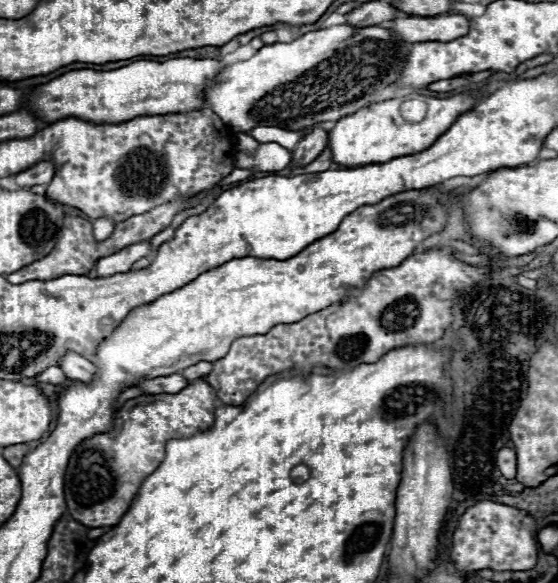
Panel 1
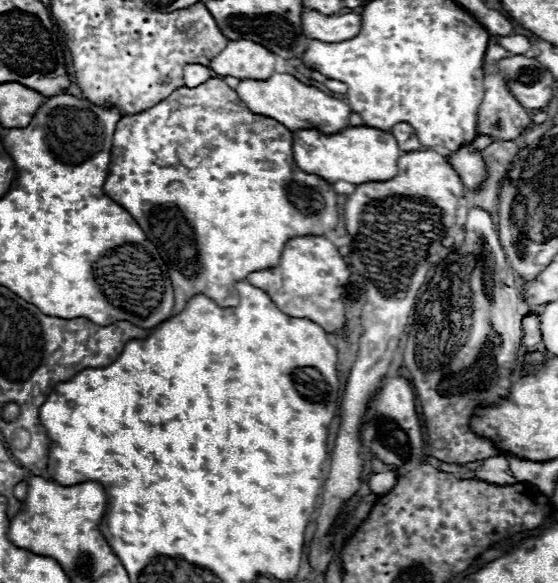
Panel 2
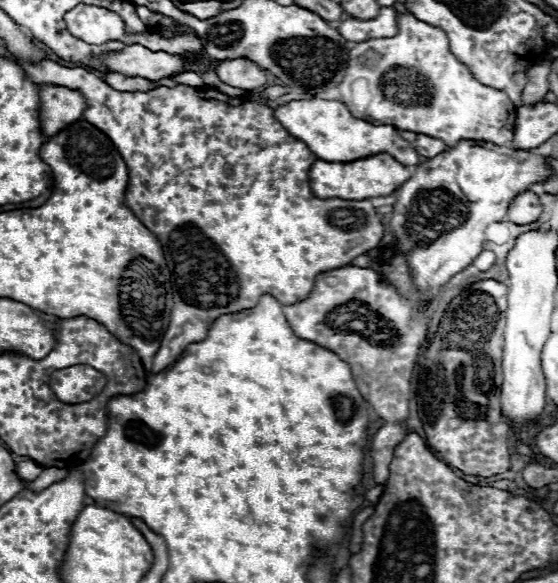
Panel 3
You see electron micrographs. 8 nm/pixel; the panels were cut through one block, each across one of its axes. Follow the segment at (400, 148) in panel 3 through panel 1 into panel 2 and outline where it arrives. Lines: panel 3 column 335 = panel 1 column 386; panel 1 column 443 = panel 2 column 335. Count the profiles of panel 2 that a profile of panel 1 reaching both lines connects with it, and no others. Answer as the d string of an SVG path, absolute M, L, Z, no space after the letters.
M274 72L268 80L240 80L238 98L250 108L250 112L258 112L262 116L270 116L278 120L280 124L286 124L290 132L296 132L298 128L318 128L320 132L334 134L342 128L348 128L348 118L352 114L350 106L342 100L326 96L322 90L314 86L306 86L300 80L296 80L290 74L278 74Z

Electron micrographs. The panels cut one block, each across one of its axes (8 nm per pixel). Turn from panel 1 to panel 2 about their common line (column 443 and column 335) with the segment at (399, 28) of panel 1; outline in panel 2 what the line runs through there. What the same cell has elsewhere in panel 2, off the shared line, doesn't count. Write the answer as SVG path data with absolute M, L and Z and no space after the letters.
M320 12L302 14L302 30L314 40L350 40L350 36L358 36L360 28L362 16L356 12L348 12L342 16L326 16Z

